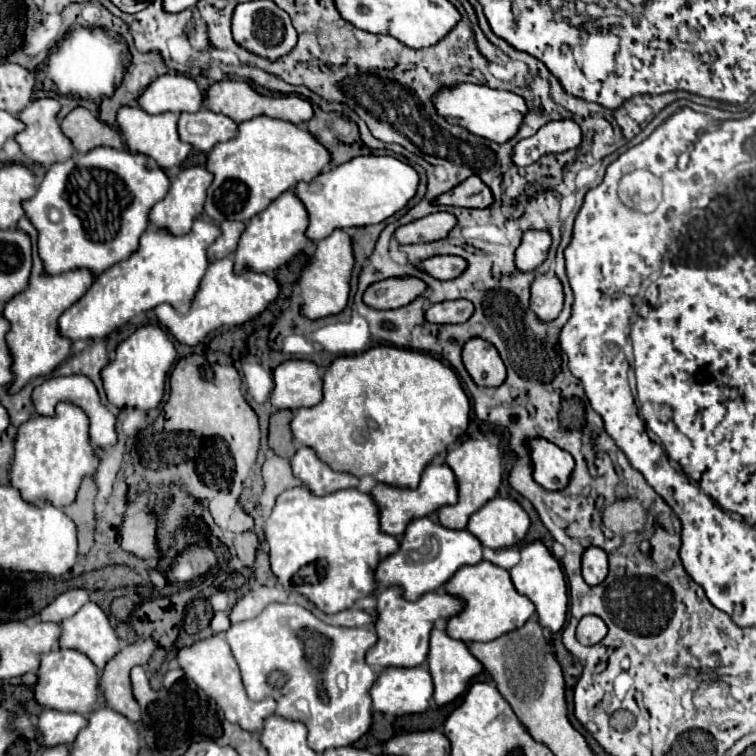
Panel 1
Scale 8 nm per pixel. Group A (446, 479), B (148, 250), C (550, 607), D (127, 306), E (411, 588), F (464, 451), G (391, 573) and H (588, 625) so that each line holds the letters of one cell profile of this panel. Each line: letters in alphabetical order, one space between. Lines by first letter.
A
B D
C
E G
F
H

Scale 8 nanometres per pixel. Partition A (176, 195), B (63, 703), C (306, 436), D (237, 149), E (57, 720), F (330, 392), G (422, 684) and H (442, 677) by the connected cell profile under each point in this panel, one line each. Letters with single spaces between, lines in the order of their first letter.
A
B
C F
D
E
G
H

